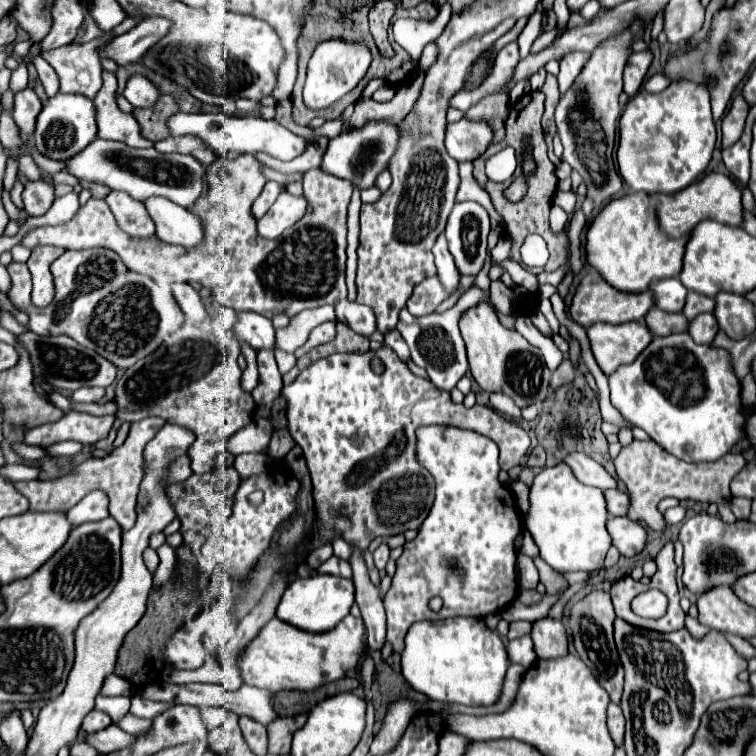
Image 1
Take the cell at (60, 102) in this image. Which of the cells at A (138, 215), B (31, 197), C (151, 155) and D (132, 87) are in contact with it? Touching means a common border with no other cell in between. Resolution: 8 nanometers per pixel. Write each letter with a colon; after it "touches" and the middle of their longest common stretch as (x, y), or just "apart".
A: apart
B: apart
C: touches (80, 151)
D: apart

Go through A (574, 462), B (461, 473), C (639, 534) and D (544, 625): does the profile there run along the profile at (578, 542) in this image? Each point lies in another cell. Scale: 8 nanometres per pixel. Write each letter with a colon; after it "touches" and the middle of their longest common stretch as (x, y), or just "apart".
A: touches (578, 479)
B: touches (521, 520)
C: touches (607, 532)
D: apart

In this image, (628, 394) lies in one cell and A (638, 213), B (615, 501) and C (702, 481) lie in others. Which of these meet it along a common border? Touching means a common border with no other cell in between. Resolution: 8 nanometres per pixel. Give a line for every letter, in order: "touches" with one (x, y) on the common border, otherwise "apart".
A: apart
B: apart
C: touches (684, 459)

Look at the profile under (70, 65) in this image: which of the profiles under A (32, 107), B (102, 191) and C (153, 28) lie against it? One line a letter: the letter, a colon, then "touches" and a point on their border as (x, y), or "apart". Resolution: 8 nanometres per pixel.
A: apart
B: apart
C: touches (101, 46)

